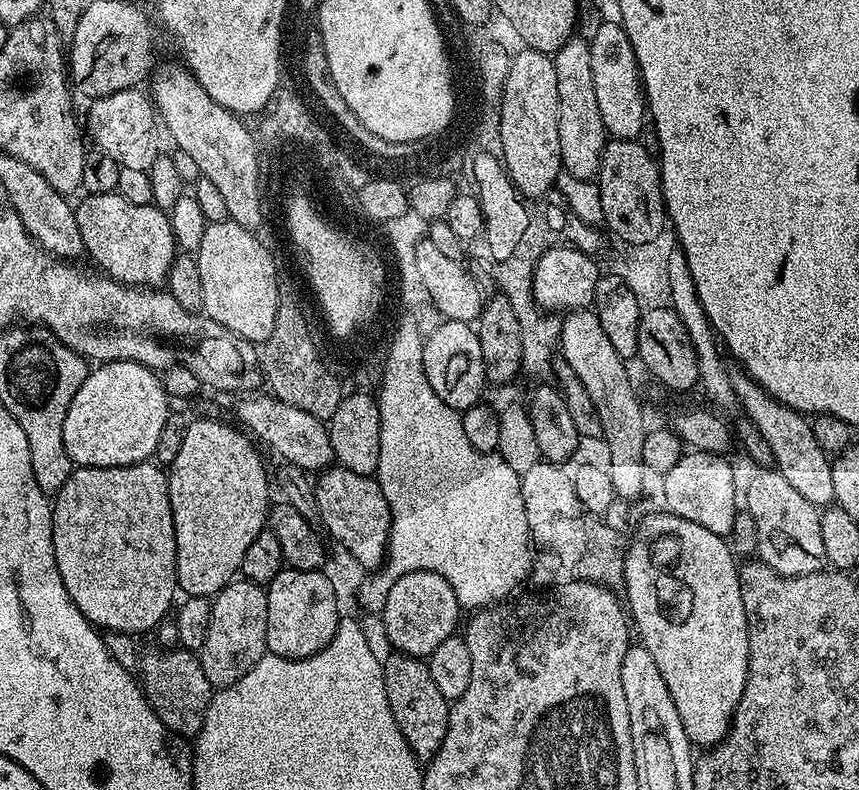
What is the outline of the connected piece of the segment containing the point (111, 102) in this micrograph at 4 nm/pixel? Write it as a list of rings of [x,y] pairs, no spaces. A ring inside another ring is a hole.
[[[127,88],[126,91],[116,91],[98,100],[91,101],[86,120],[86,132],[91,143],[110,154],[121,167],[148,172],[154,164],[154,159],[160,155],[158,148],[158,116],[151,99],[138,88]]]

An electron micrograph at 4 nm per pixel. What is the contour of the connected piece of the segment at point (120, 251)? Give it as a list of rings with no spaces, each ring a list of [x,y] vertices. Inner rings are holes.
[[[117,192],[106,194],[88,194],[81,204],[75,205],[78,218],[78,234],[82,234],[85,253],[97,264],[99,271],[119,284],[131,284],[137,288],[159,289],[168,279],[168,271],[178,254],[174,230],[170,230],[167,211],[155,204],[134,206],[134,202],[126,202]]]

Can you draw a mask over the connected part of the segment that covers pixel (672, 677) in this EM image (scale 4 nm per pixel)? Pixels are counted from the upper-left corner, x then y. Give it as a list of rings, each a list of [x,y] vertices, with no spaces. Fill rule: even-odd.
[[[667,510],[652,512],[636,528],[627,541],[625,558],[625,582],[622,585],[626,597],[626,608],[630,613],[634,632],[640,635],[639,643],[650,650],[654,662],[658,665],[658,674],[662,674],[662,682],[666,682],[666,690],[670,690],[670,698],[674,698],[674,710],[678,710],[678,718],[688,735],[688,743],[700,750],[707,750],[724,741],[728,729],[732,727],[732,715],[736,713],[738,702],[742,698],[742,690],[748,677],[748,623],[746,622],[746,606],[742,606],[742,590],[740,589],[740,569],[738,560],[732,557],[728,549],[729,541],[725,537],[706,530],[706,526],[698,526],[698,522],[686,522],[686,518],[678,518]]]

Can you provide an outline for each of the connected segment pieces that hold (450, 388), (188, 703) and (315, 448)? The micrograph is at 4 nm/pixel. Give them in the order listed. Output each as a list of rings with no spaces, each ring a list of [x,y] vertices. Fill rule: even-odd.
[[[444,320],[431,333],[427,333],[424,342],[424,369],[434,394],[446,402],[446,406],[463,410],[481,403],[480,396],[486,389],[484,374],[484,355],[477,329],[472,324],[463,324],[457,320]]]
[[[179,646],[167,650],[144,652],[139,663],[138,683],[144,690],[144,697],[156,709],[158,718],[177,736],[195,738],[206,722],[206,710],[212,701],[214,691],[202,670],[197,653],[187,651]]]
[[[244,394],[239,397],[236,414],[241,422],[238,422],[253,437],[258,436],[270,446],[280,456],[279,459],[308,474],[321,472],[335,461],[325,421],[307,413],[306,410],[295,409],[271,394],[256,395],[260,394]]]

